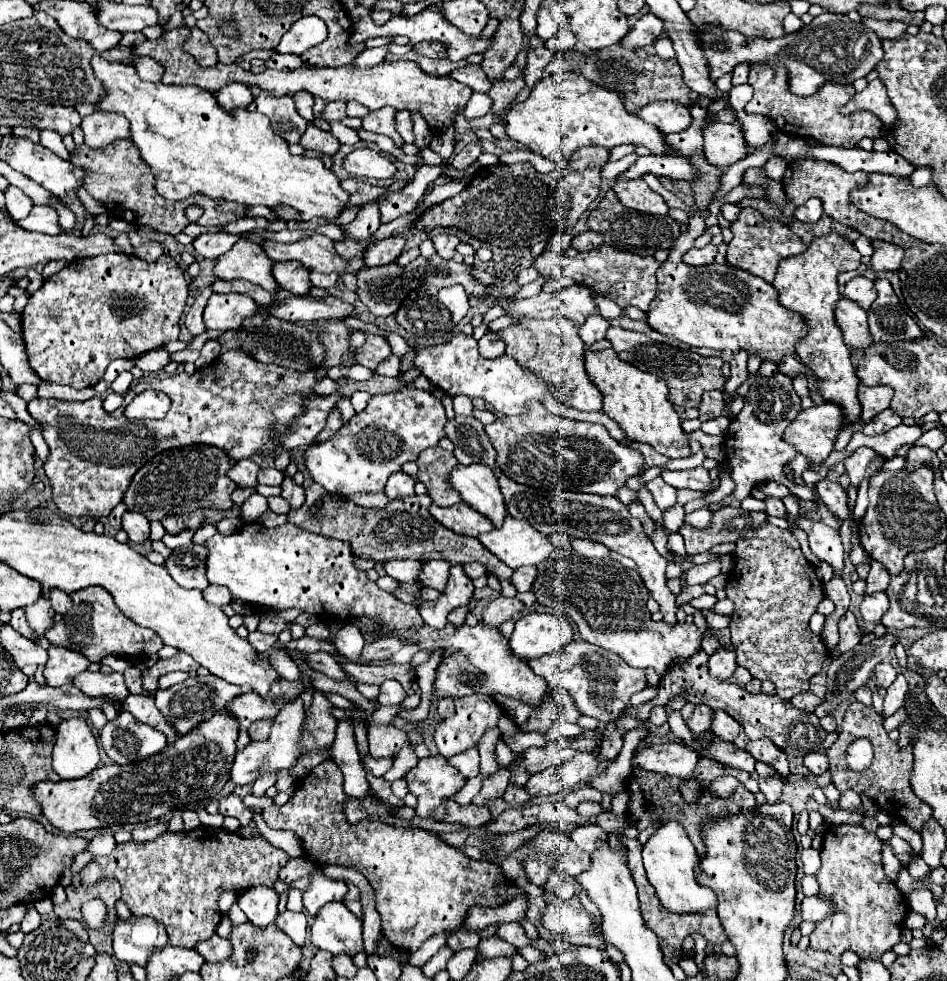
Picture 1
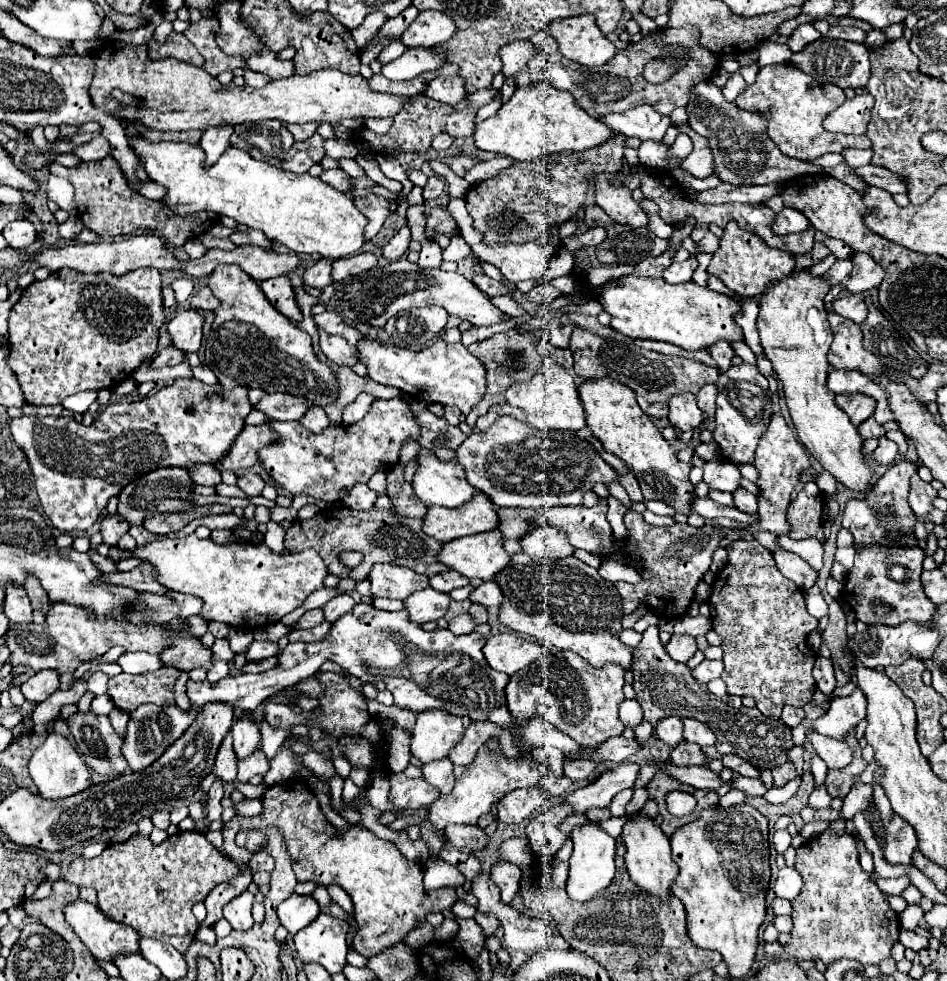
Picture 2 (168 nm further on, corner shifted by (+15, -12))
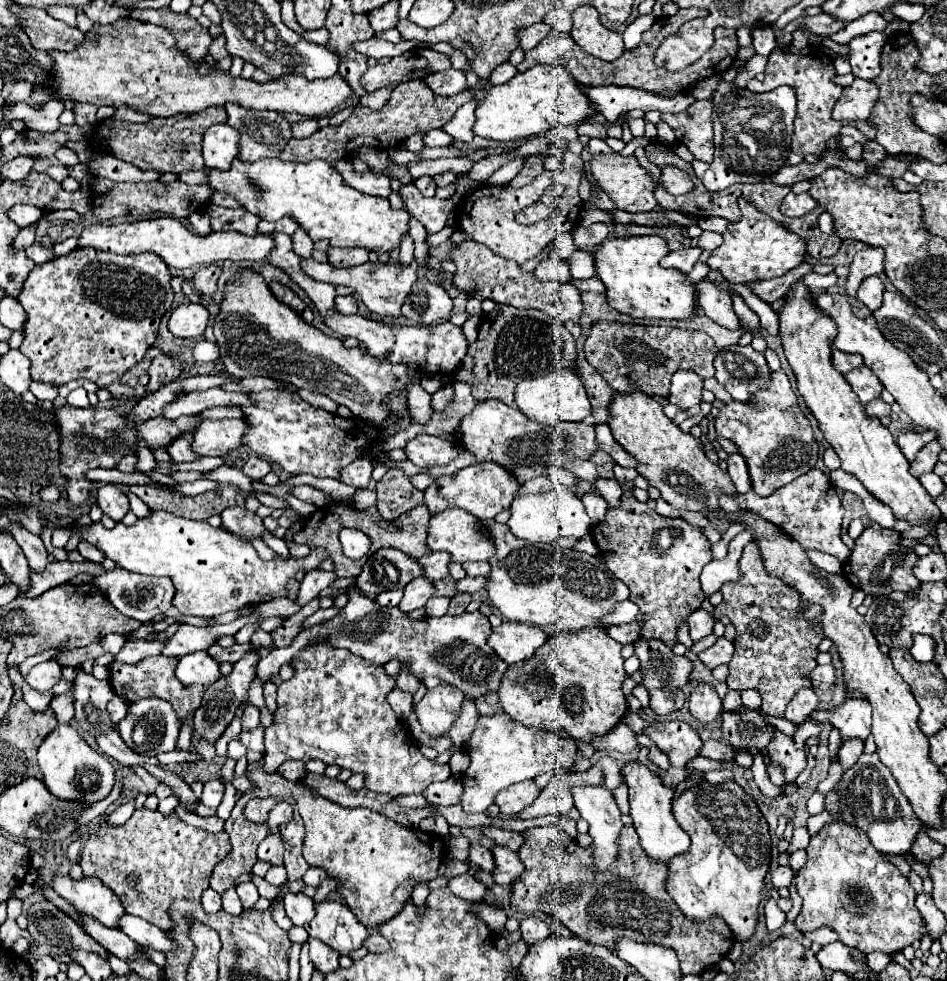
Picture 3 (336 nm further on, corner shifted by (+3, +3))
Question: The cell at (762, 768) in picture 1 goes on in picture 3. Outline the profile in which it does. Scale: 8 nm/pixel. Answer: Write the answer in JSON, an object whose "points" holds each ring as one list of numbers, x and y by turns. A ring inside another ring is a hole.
{"points":[[655,721,651,723,643,735,647,735,665,755,669,755,673,767,683,767,699,757,703,741,697,731,683,721]]}

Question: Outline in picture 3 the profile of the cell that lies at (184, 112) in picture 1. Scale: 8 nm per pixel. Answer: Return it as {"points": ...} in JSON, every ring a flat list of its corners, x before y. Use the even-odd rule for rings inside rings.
{"points":[[237,157,233,159,231,169,227,171,207,169,207,179,215,191,231,195,233,199,239,201,241,207,255,213,257,217,267,219,267,221,279,221,281,217,293,217,313,241,329,241,331,247,365,247,365,249,391,251,393,247,399,247,401,235,407,233,409,229,409,213,405,209,393,211,389,207,389,199,365,195,345,185,341,173,337,173,335,167,329,165,327,161,291,163,283,159,259,159,255,163,247,163]]}

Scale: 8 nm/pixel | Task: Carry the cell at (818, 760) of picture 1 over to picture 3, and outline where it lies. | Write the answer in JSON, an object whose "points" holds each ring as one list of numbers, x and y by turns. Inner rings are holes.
{"points":[[781,731,775,733,775,739,769,743,767,751,771,763,783,771,787,783,793,783,797,775,807,767,807,753,795,749,793,739]]}

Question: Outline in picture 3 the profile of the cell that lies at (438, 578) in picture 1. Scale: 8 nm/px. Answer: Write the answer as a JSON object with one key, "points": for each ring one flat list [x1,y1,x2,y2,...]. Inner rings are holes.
{"points":[[383,547,367,557,357,577,357,587,373,597,389,589,405,589,405,585,421,575,421,563,415,557,393,547]]}

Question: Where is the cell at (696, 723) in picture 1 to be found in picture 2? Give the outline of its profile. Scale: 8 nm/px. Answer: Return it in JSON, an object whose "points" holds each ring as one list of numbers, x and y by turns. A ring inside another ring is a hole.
{"points":[[669,716,665,720,659,720,655,724,655,736,671,746,677,746,683,740,683,724,681,718,677,716]]}

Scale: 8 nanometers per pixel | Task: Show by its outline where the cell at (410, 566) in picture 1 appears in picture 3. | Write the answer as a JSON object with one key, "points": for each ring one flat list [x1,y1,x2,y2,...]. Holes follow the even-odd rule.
{"points":[[323,569,309,571,309,573,303,577,303,581,301,581,301,587,299,587,299,593,297,593,295,603,297,603,299,607,307,605,309,601,317,599,319,593,321,593,325,587,333,585,337,579,339,579,339,577,337,577,333,571,323,571]]}

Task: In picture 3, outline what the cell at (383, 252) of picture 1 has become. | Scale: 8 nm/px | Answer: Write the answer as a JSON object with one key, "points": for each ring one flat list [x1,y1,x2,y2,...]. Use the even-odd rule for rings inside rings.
{"points":[[329,249,329,263,333,267,353,267,369,261,369,251,367,249]]}

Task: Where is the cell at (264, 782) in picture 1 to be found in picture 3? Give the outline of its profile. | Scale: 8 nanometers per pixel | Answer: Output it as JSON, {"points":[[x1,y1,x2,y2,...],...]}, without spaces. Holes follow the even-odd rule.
{"points":[[259,727,259,729,253,729,253,731,249,731,249,733,241,733,239,735,239,741,247,747,247,749,251,749,251,751,257,751,257,753,265,753,265,747,263,747,263,731,265,731,265,727]]}

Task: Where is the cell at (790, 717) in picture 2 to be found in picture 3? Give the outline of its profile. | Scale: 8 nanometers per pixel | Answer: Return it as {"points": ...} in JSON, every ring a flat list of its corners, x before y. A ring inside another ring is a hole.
{"points":[[801,689,793,699,791,703,787,705,787,711,785,711,785,717,797,725,801,725,805,721,805,717,809,713,813,713,819,705,819,697,813,689]]}

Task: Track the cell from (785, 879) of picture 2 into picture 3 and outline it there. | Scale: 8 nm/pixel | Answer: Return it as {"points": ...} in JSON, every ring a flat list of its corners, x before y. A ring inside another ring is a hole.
{"points":[[779,865,779,867,771,873,771,877,773,877,775,889,779,889,779,887,789,887,789,885,793,883,795,871,793,871,791,867,787,867,787,865]]}

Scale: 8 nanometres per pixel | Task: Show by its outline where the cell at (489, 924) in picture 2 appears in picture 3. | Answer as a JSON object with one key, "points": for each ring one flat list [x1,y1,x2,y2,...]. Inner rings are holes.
{"points":[[495,845,493,847,493,857,495,857,495,873,493,873,493,879,497,885,513,885,525,871,525,865,521,863,519,855,511,849,505,849,505,847,499,847]]}

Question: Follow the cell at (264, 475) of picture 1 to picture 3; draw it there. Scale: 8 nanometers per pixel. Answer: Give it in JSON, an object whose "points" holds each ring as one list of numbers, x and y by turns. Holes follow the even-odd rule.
{"points":[[253,455,253,457,249,457,249,459,245,461,245,465,243,465,241,469,243,469,243,473,245,473,247,477,251,477,251,479,263,479,263,477,271,471,271,463,269,463,267,459,259,457,259,455]]}

